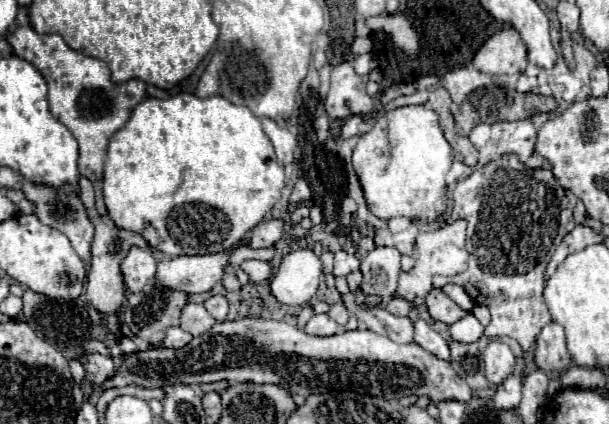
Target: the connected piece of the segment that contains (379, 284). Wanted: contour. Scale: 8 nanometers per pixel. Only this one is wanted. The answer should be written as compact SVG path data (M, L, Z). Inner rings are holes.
M384 246L384 248L374 248L372 252L368 252L368 256L362 260L360 264L360 272L364 276L362 280L362 292L364 294L374 294L380 298L392 298L396 292L396 282L400 276L400 252L396 248Z

